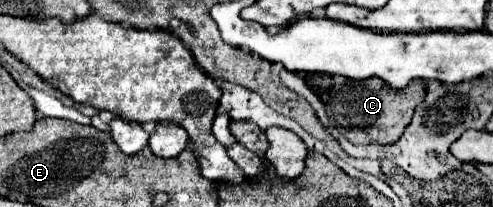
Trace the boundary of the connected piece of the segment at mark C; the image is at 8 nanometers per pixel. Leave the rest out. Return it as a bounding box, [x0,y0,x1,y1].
[326,78,426,144]

